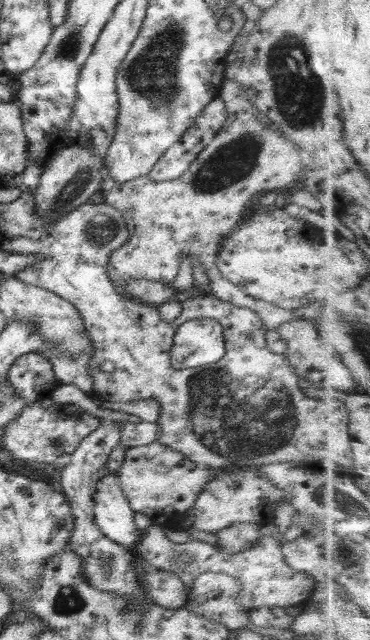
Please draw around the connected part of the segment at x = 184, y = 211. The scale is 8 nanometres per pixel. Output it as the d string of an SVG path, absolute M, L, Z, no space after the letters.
M226 78L218 96L226 105L226 113L228 113L226 123L218 130L218 134L210 144L198 154L196 161L190 165L185 174L177 180L165 182L155 182L149 177L142 176L142 178L115 185L112 190L104 192L103 202L120 211L126 221L126 230L129 234L126 244L122 244L110 256L109 277L123 283L128 279L146 279L168 285L176 278L178 268L181 267L180 255L190 255L191 260L200 261L209 278L209 295L253 310L260 317L264 328L276 329L281 324L299 318L302 312L286 310L274 303L248 296L239 286L221 275L215 260L220 250L221 240L229 235L245 217L246 210L249 209L248 202L266 191L279 192L284 188L290 188L290 184L296 184L296 180L301 180L301 174L306 167L301 162L302 155L299 149L292 141L284 137L284 134L274 126L271 129L270 126L266 128L266 125L257 120L254 112L258 110L245 97L237 82Z

